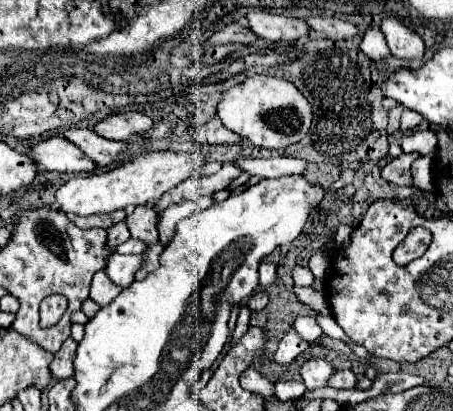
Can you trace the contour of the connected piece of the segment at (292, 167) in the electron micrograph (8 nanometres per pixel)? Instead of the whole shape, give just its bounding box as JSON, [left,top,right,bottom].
[237,157,309,179]

